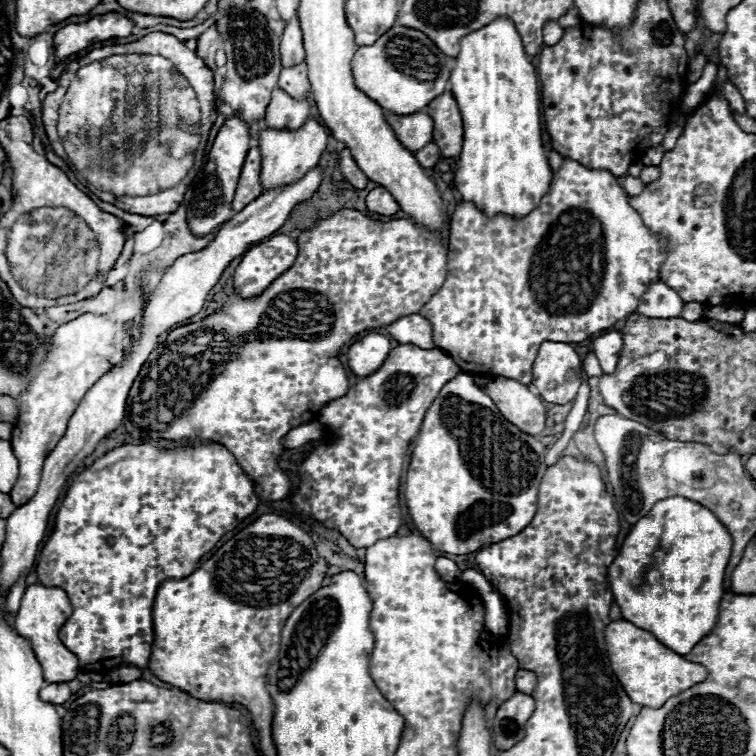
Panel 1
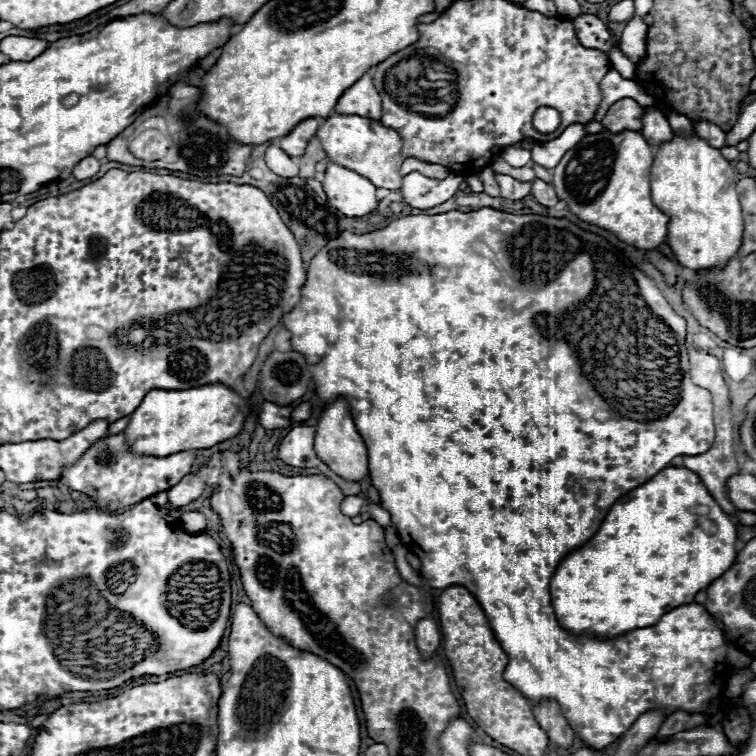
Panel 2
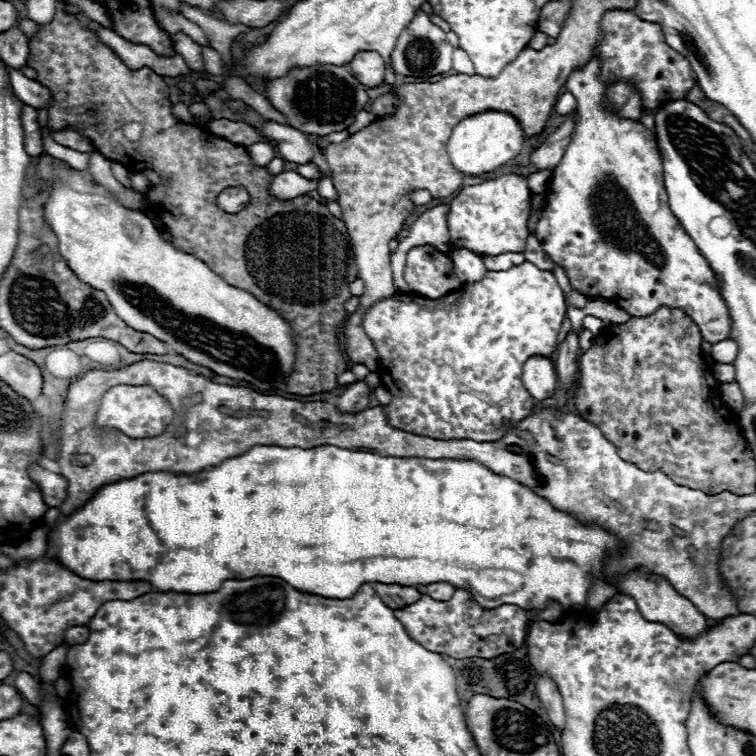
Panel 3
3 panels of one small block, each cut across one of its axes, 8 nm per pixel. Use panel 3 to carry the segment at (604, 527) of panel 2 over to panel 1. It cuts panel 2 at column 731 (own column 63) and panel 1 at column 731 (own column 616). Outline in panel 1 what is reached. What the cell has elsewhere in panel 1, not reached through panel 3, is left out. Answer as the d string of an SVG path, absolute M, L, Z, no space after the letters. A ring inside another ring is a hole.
M682 496L656 502L652 512L632 526L620 548L620 554L608 566L608 584L616 604L622 610L622 618L646 632L652 632L672 652L682 656L688 654L716 624L730 550L732 538L728 530L708 508Z

